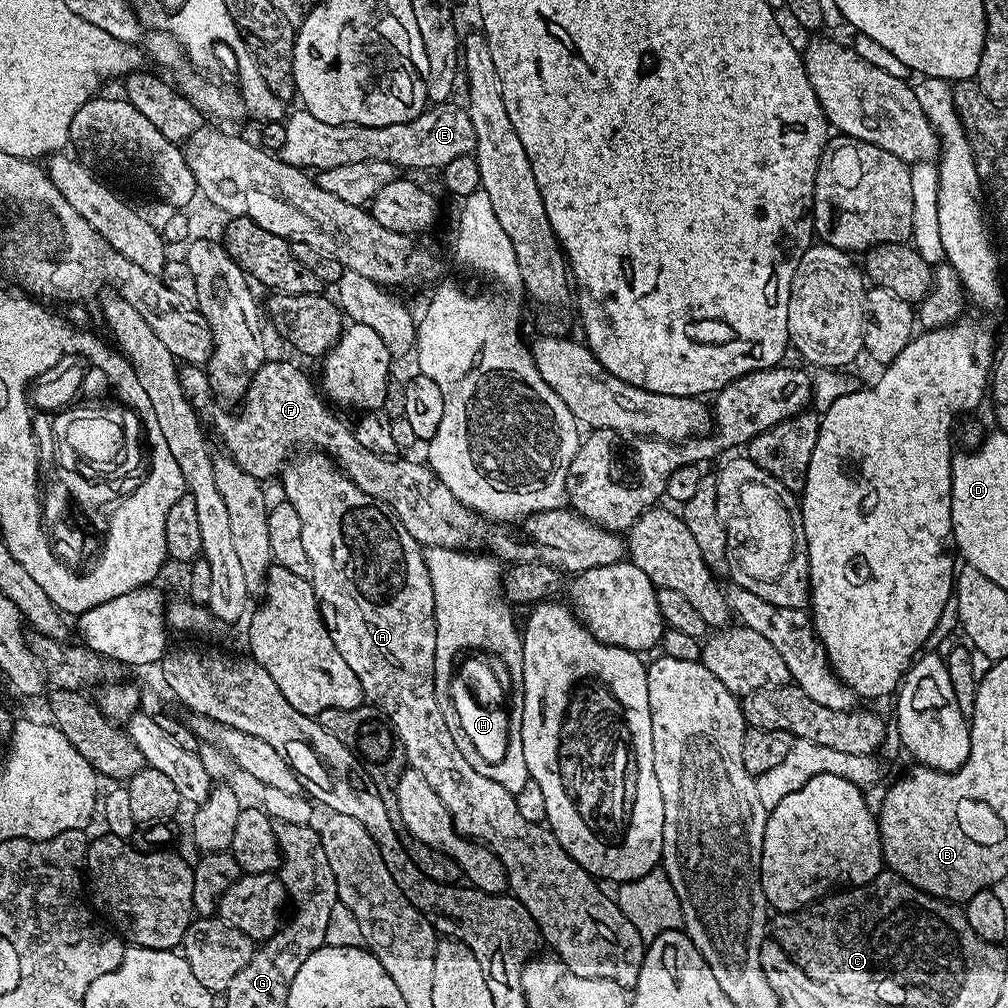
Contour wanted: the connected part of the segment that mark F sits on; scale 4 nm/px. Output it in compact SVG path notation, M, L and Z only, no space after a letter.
M265 359L263 366L254 373L252 380L248 383L248 390L242 397L244 405L237 412L220 412L216 416L216 432L220 435L221 442L224 443L223 451L231 456L234 462L238 462L238 466L242 466L242 470L246 470L246 474L254 474L256 480L265 482L273 479L297 450L319 450L336 461L340 471L352 479L354 486L358 486L358 490L370 494L370 498L387 506L392 515L400 521L402 527L421 546L447 546L450 549L478 550L481 549L480 546L486 544L490 548L488 549L489 553L503 563L542 561L544 564L552 565L572 576L598 566L619 563L625 557L626 542L619 533L598 527L597 524L590 522L566 506L554 510L533 512L525 517L523 526L515 527L518 528L516 530L510 529L513 528L510 526L506 527L491 522L487 517L466 507L464 503L458 502L458 498L455 498L454 494L450 494L447 486L437 480L421 461L420 465L416 460L400 460L401 458L380 456L378 453L366 450L355 438L353 429L348 424L344 425L324 405L325 397L321 395L318 388L317 392L315 386L312 385L311 378L302 369L295 368L290 361Z

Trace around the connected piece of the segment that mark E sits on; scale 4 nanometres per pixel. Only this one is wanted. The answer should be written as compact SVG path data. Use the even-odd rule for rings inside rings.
M445 102L429 107L418 118L405 124L394 126L358 126L357 124L331 124L314 118L314 114L297 110L287 117L286 144L278 151L281 160L292 164L295 168L305 170L319 170L334 166L347 166L349 162L390 162L397 169L404 168L436 168L443 169L445 164L454 162L454 158L462 158L475 153L476 138L474 126L470 122L467 111L463 107L455 108L455 103Z

